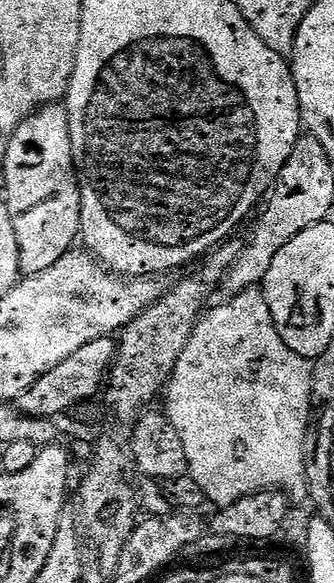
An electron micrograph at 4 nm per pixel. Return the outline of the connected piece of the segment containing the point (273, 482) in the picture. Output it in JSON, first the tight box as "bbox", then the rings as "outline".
{"bbox":[166,288,313,508],"outline":[[[260,288],[244,290],[240,294],[231,295],[221,306],[207,311],[196,323],[190,340],[182,352],[176,365],[176,371],[168,379],[166,398],[168,394],[167,416],[175,431],[181,434],[182,445],[186,450],[188,471],[190,477],[198,480],[198,488],[202,488],[205,499],[213,502],[213,507],[223,508],[242,500],[242,496],[257,494],[259,490],[278,490],[289,495],[303,495],[308,488],[308,480],[304,476],[304,452],[310,437],[310,423],[312,420],[312,371],[313,363],[309,359],[298,356],[286,348],[282,336],[278,336],[278,328],[274,324],[274,316],[270,316],[270,304],[266,304],[264,291]]]}

